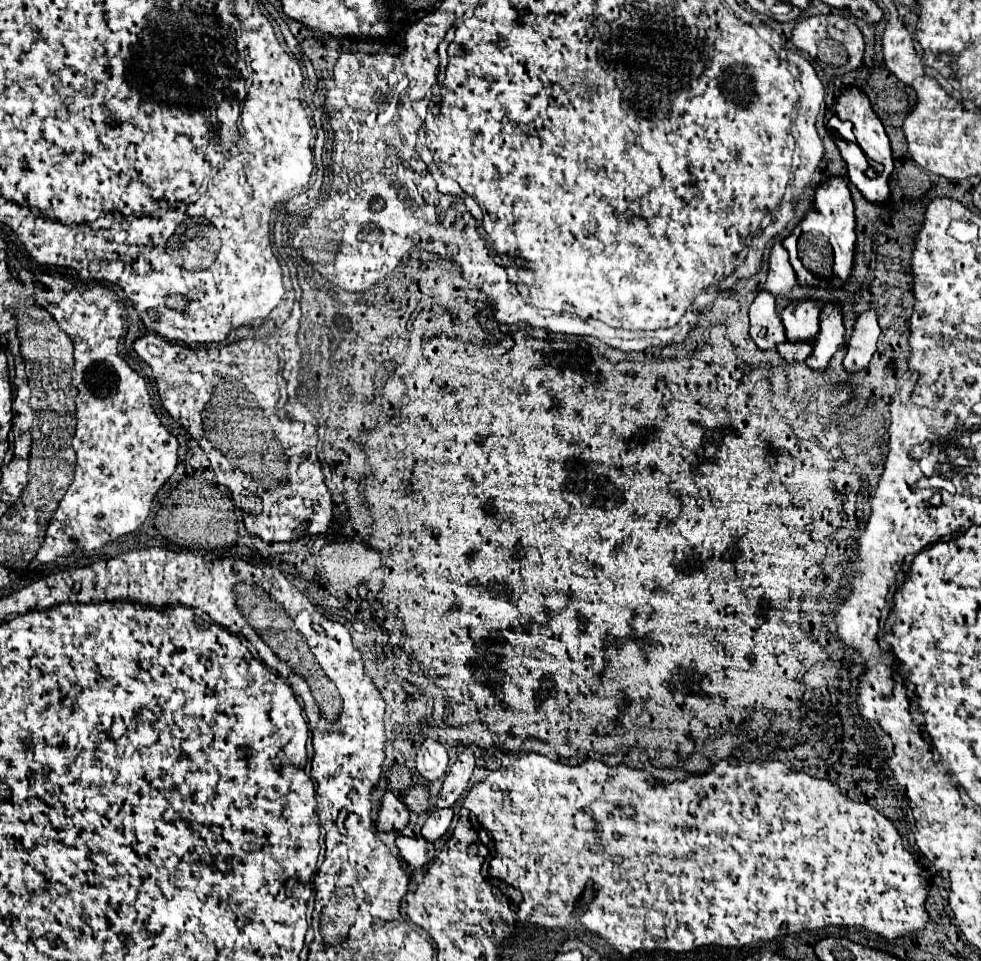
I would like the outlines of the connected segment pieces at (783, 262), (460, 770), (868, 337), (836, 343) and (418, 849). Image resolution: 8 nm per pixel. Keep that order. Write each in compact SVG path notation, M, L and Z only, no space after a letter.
M775 243L769 255L769 277L765 289L777 299L785 299L797 285L797 275L789 263L789 255L781 243Z
M466 748L445 777L442 789L438 794L437 808L450 808L462 797L467 790L474 767L475 756L469 748Z
M873 311L861 313L855 323L855 331L853 331L851 339L847 341L847 355L843 359L847 373L863 371L869 365L869 361L873 359L873 355L877 351L879 333L881 333L881 329L879 329L875 313Z
M827 305L821 315L821 331L813 341L813 355L805 361L805 365L813 371L825 371L835 353L845 349L843 333L845 329L841 323L841 309L835 305Z
M399 835L397 837L397 847L399 847L399 857L403 863L407 863L409 867L423 867L427 865L433 857L435 857L435 851L433 851L433 843L425 841L423 837L405 837L405 835Z

